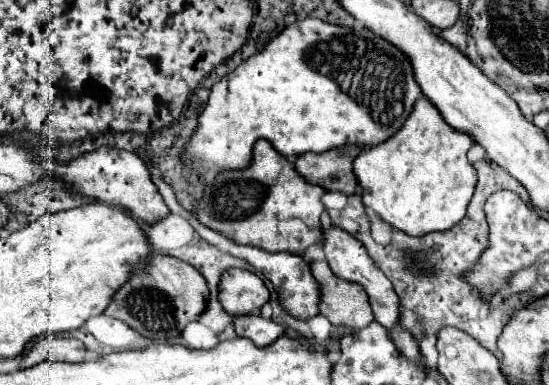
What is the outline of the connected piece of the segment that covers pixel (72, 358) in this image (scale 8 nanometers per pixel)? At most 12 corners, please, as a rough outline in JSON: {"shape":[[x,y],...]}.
{"shape":[[44,337],[24,355],[22,367],[42,361],[82,363],[86,345]]}

